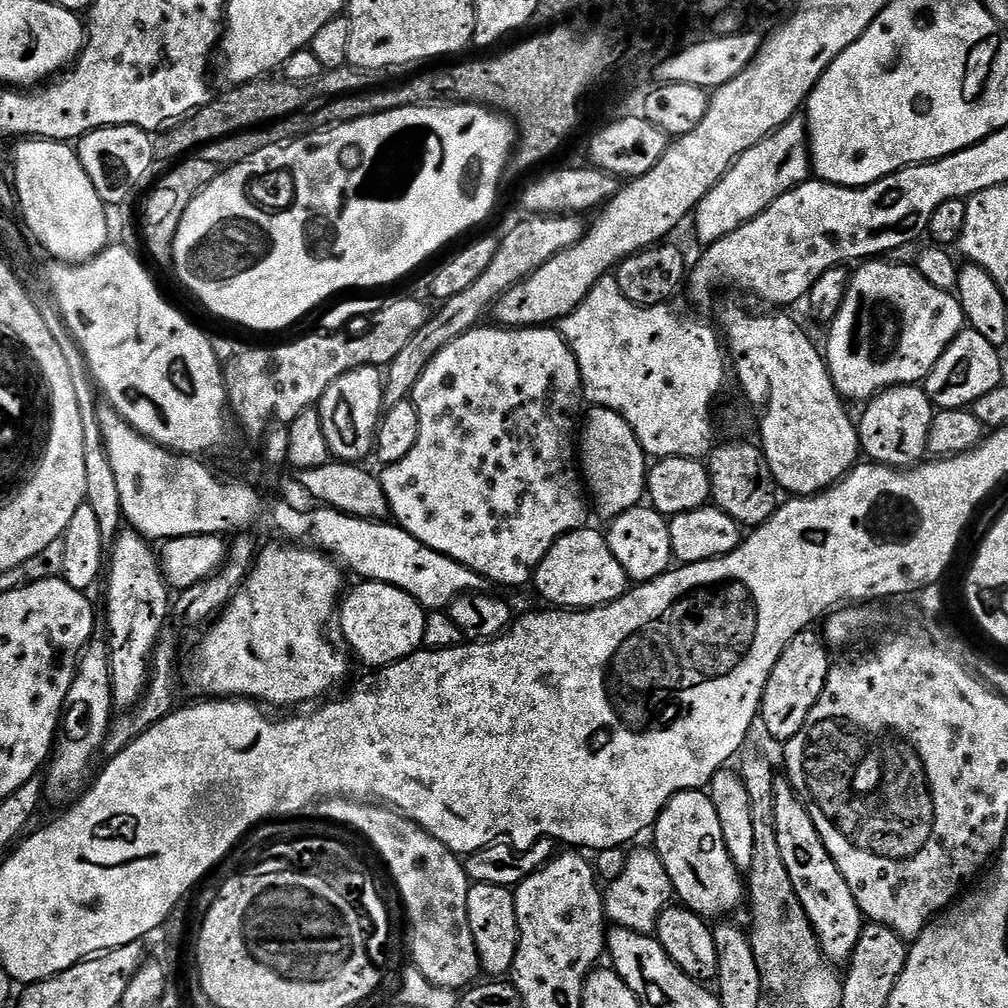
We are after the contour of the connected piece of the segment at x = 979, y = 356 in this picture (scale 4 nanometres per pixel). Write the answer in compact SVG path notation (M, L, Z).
M969 328L960 332L950 347L944 352L934 370L924 381L924 389L937 409L966 408L986 394L987 391L1001 387L1002 360L999 349Z

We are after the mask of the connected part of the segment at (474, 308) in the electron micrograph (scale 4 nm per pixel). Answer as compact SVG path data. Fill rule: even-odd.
M528 214L525 220L520 220L505 236L499 237L500 245L498 254L490 261L490 266L486 266L479 278L474 278L470 282L467 290L462 290L462 294L454 294L454 298L443 301L440 308L429 315L426 326L406 342L405 348L398 353L386 366L383 373L384 378L384 406L398 406L398 402L409 399L418 386L418 378L422 370L430 364L434 354L442 350L462 334L466 334L470 329L477 327L484 315L489 315L490 309L507 294L516 284L520 284L534 270L538 270L554 254L562 254L562 250L568 250L584 237L586 231L585 217L580 214L569 214L566 216L549 216L547 214Z

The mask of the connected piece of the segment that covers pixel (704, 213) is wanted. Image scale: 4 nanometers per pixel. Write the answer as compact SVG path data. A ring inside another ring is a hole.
M793 118L785 122L778 130L774 130L762 142L750 146L737 158L732 169L702 198L694 213L696 220L696 236L701 245L707 246L726 238L726 234L734 234L746 222L758 218L782 194L794 190L813 171L808 125L803 119Z

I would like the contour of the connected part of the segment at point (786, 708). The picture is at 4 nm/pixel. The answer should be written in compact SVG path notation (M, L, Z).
M805 630L794 634L794 638L790 638L786 650L782 650L764 687L764 697L760 703L759 714L762 724L764 720L765 730L774 739L780 740L779 742L787 742L796 737L798 730L802 730L810 710L814 710L814 706L826 686L830 667L828 655L830 655L829 649L826 647L821 633L816 630Z

